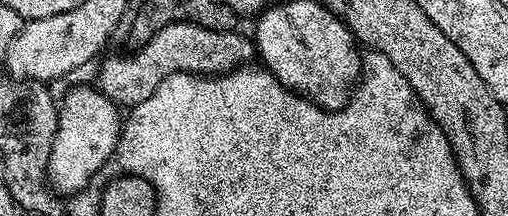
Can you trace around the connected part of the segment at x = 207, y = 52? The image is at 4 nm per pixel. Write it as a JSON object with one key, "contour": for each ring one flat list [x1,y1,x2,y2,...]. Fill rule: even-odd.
{"contour":[[174,22,158,30,132,54,102,59,97,70,97,86,110,102,120,108,130,108,149,100,153,92,171,74,202,74,222,76,228,70,250,63,256,57,254,41,238,29,210,30,195,22]]}

